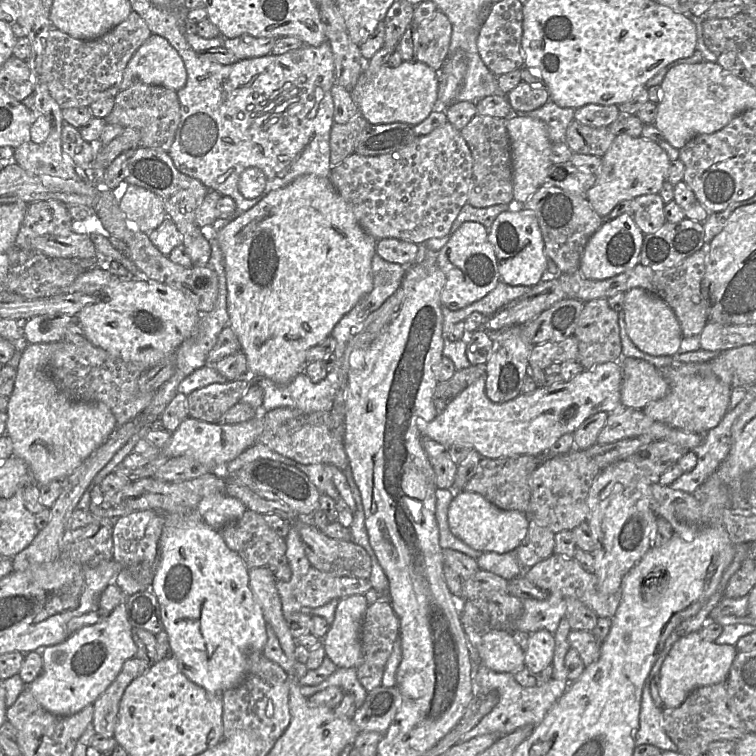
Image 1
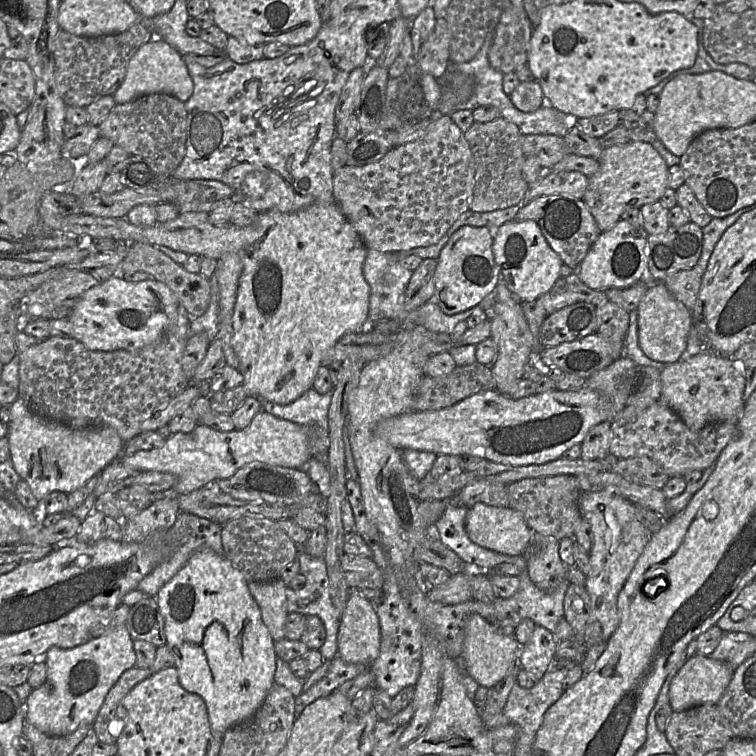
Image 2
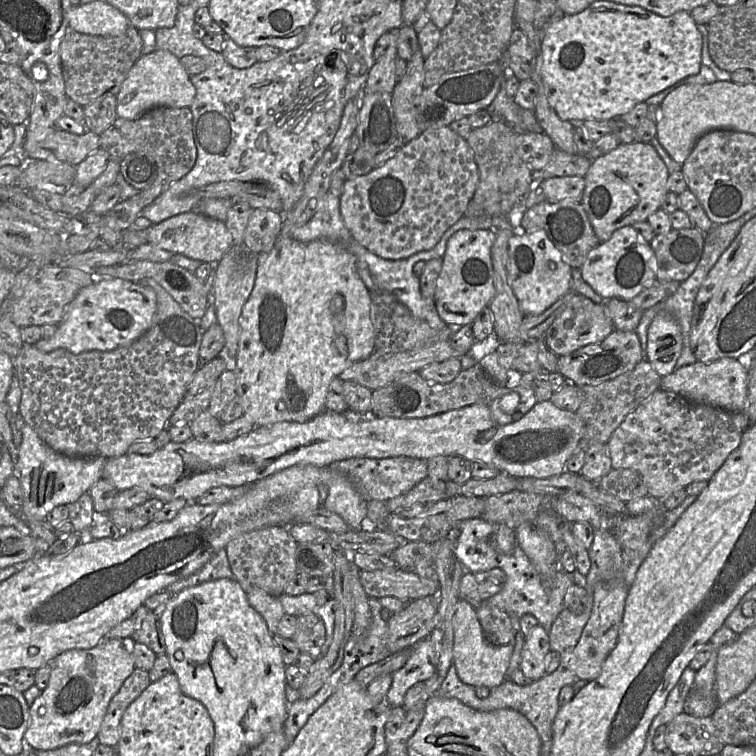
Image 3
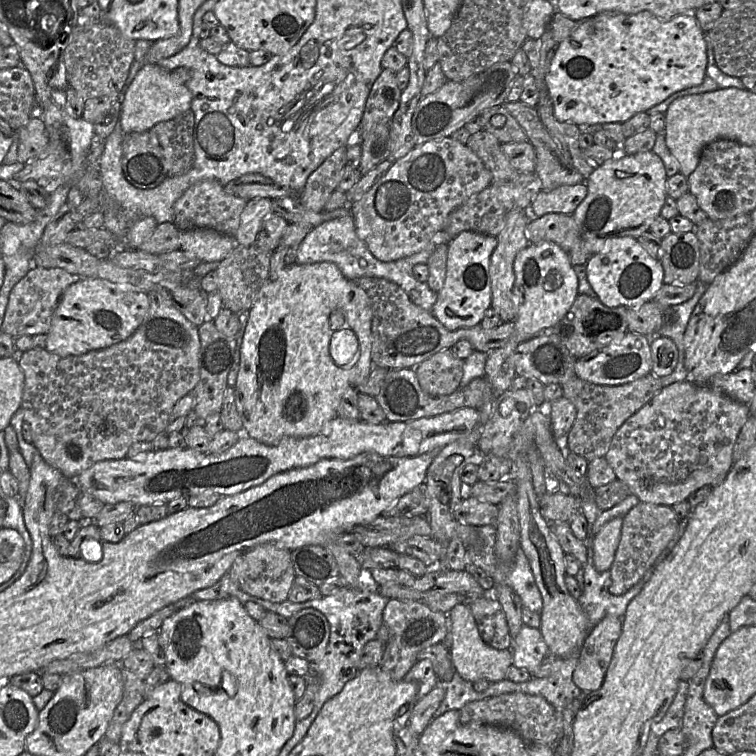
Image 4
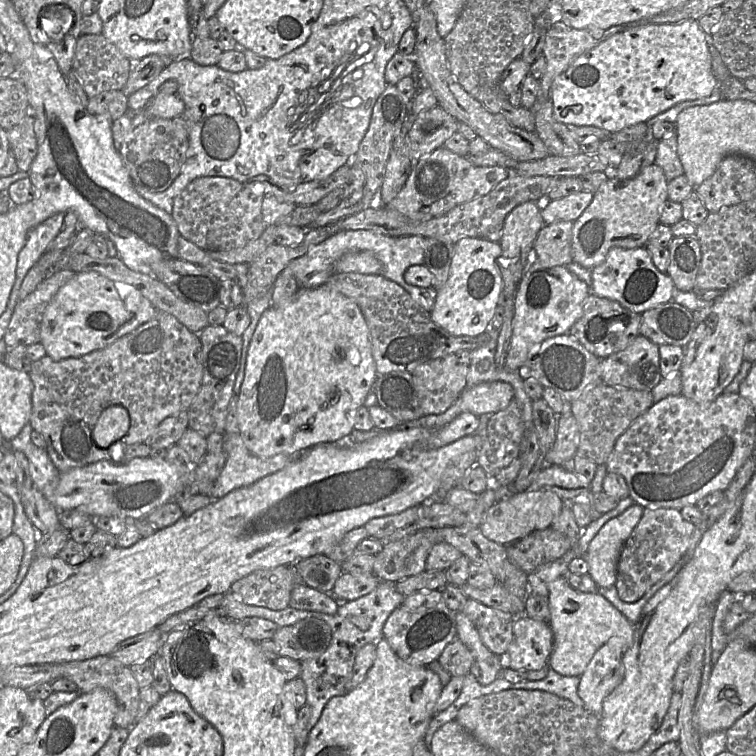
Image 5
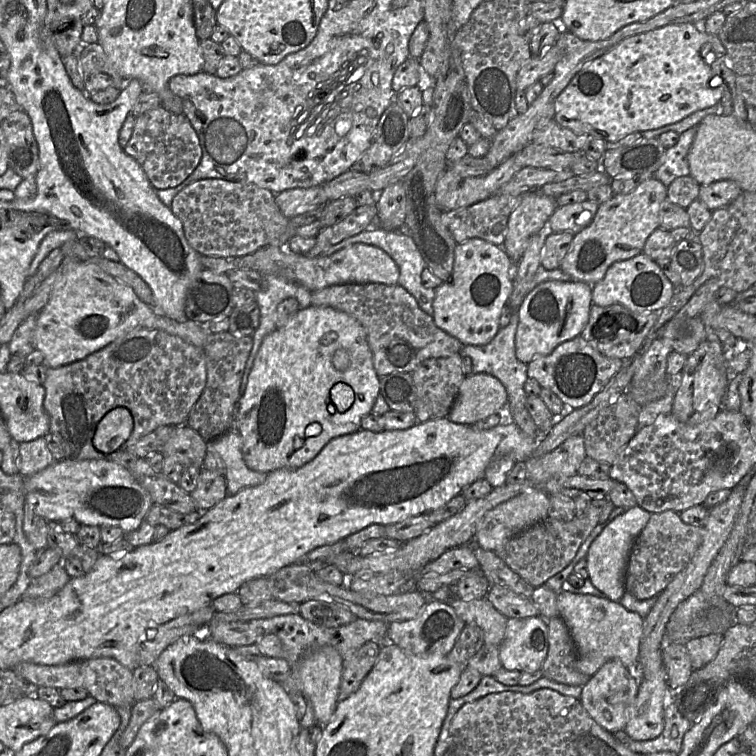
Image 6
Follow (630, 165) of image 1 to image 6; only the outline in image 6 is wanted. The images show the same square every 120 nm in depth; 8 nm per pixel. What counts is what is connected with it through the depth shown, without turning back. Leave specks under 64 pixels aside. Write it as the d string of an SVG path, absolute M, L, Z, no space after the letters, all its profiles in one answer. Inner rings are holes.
M652 176L631 193L614 195L600 204L591 223L574 234L559 268L574 281L591 285L599 282L614 262L632 258L643 252L645 241L659 227L661 205L666 199L667 187Z

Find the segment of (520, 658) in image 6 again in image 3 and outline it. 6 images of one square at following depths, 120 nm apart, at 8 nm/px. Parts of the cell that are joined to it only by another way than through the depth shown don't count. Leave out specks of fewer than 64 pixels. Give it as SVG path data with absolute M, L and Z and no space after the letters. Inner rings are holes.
M539 624L525 636L520 669L533 681L546 674L546 656L551 651L549 633Z

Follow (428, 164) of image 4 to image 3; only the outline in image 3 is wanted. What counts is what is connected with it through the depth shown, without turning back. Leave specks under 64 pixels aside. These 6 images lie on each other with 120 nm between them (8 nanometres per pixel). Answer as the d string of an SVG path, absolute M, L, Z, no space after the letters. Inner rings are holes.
M449 126L429 128L421 132L412 141L402 146L397 153L382 166L373 168L365 175L346 179L343 185L342 194L339 197L340 213L346 228L357 243L381 258L387 260L399 260L407 258L415 253L432 249L441 239L446 230L464 216L468 203L473 198L478 182L478 167L467 141L454 132Z

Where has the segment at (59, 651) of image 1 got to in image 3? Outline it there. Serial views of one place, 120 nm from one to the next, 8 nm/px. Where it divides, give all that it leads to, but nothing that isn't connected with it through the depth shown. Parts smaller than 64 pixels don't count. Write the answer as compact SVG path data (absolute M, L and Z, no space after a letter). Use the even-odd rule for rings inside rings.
M104 639L89 649L71 649L49 663L48 686L29 706L30 720L24 742L35 750L53 750L71 743L85 744L96 738L112 697L135 669L129 641Z

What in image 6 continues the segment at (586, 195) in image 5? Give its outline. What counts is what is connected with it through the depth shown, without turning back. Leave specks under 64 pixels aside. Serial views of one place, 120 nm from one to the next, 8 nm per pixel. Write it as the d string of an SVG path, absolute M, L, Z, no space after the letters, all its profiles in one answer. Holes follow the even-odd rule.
M587 199L584 202L557 207L548 220L549 232L570 232L577 234L593 220L598 206Z

